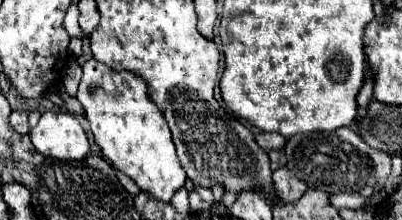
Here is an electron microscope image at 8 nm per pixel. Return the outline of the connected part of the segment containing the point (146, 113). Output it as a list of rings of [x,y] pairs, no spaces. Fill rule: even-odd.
[[[96,59],[82,65],[82,81],[78,101],[84,105],[86,119],[102,155],[122,173],[126,173],[144,193],[168,203],[184,185],[186,175],[176,157],[170,127],[148,95],[148,83],[130,71],[110,71]]]

